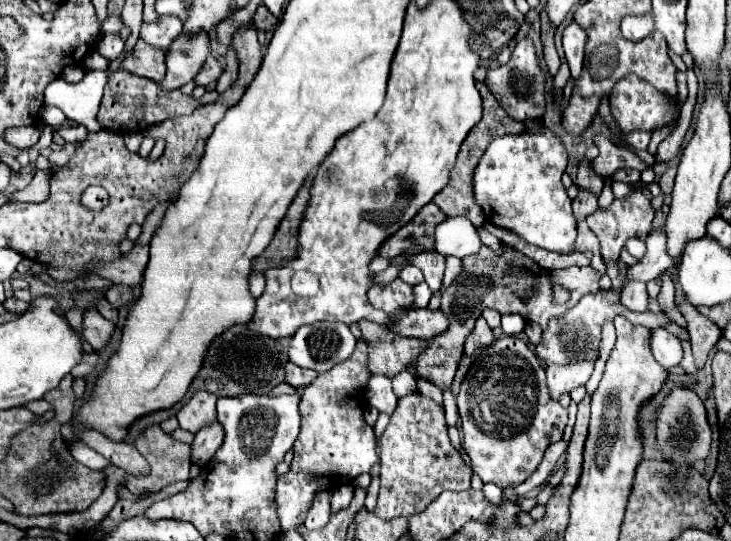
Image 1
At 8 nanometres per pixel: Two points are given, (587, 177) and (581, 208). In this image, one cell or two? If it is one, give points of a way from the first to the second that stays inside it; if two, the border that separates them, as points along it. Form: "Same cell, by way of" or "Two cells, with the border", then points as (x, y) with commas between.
Two cells, with the border (577, 185), (586, 188), (588, 191), (594, 192), (596, 195), (598, 195)

